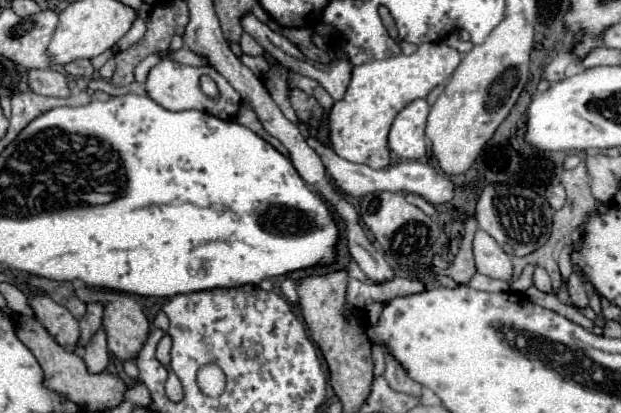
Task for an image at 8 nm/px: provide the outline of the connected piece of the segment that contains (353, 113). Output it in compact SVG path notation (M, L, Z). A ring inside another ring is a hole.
M443 42L421 44L411 56L391 56L385 60L365 62L353 68L351 84L341 100L329 110L329 142L331 148L349 162L367 164L371 168L385 168L391 160L387 134L393 118L409 102L425 98L437 84L445 82L459 66L459 52Z

